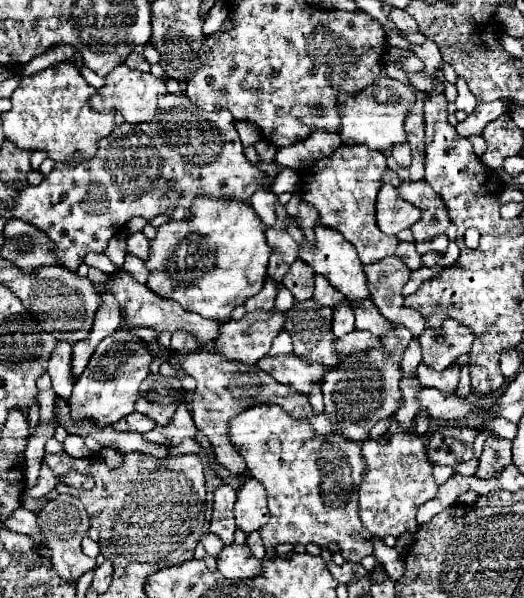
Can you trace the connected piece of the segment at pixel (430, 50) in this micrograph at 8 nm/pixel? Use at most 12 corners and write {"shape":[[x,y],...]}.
{"shape":[[432,40],[412,46],[412,52],[426,64],[426,74],[434,76],[442,66],[442,56]]}

